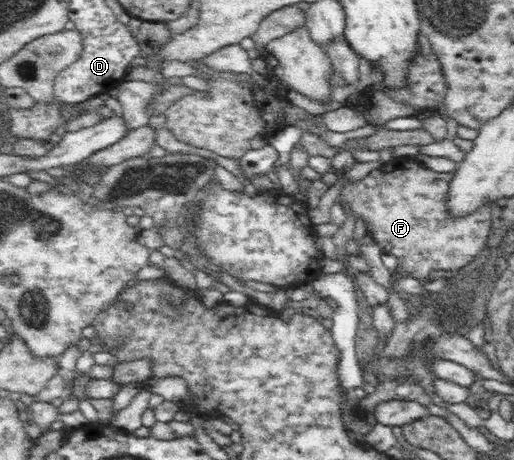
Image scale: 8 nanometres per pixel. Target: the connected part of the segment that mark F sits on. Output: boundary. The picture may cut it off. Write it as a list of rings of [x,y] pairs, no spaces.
[[[386,162],[381,170],[373,170],[369,178],[347,182],[341,190],[341,198],[347,198],[351,210],[371,226],[371,239],[387,254],[397,256],[402,269],[422,283],[427,282],[427,274],[431,270],[459,270],[471,263],[490,235],[493,204],[485,204],[478,211],[465,216],[450,216],[450,212],[447,212],[447,184],[451,180],[451,173],[434,172],[426,167],[395,170],[393,162]]]

